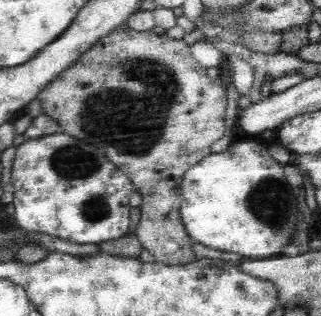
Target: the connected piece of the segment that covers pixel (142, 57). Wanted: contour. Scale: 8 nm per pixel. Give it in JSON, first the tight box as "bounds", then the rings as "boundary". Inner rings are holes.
{"bounds":[38,20,227,264],"boundary":[[[124,20],[117,24],[112,30],[103,35],[101,39],[95,41],[90,45],[87,51],[82,52],[69,68],[66,68],[59,76],[55,77],[38,93],[41,101],[42,112],[45,115],[50,115],[51,119],[55,120],[58,124],[59,131],[71,135],[73,138],[80,139],[82,142],[90,143],[98,147],[106,156],[109,161],[125,172],[135,185],[136,190],[141,197],[143,203],[139,205],[141,210],[141,217],[139,223],[136,225],[135,234],[142,243],[144,249],[147,249],[154,255],[154,258],[163,261],[167,264],[183,264],[187,261],[197,259],[191,251],[191,236],[184,228],[181,221],[180,205],[182,199],[181,187],[185,172],[193,167],[193,164],[199,163],[201,159],[210,154],[209,148],[215,141],[221,139],[225,135],[225,109],[227,107],[227,91],[222,87],[220,78],[209,78],[207,71],[203,68],[197,60],[192,57],[190,46],[183,42],[183,40],[176,40],[167,33],[159,35],[151,30],[149,31],[135,31],[129,27]]]}

